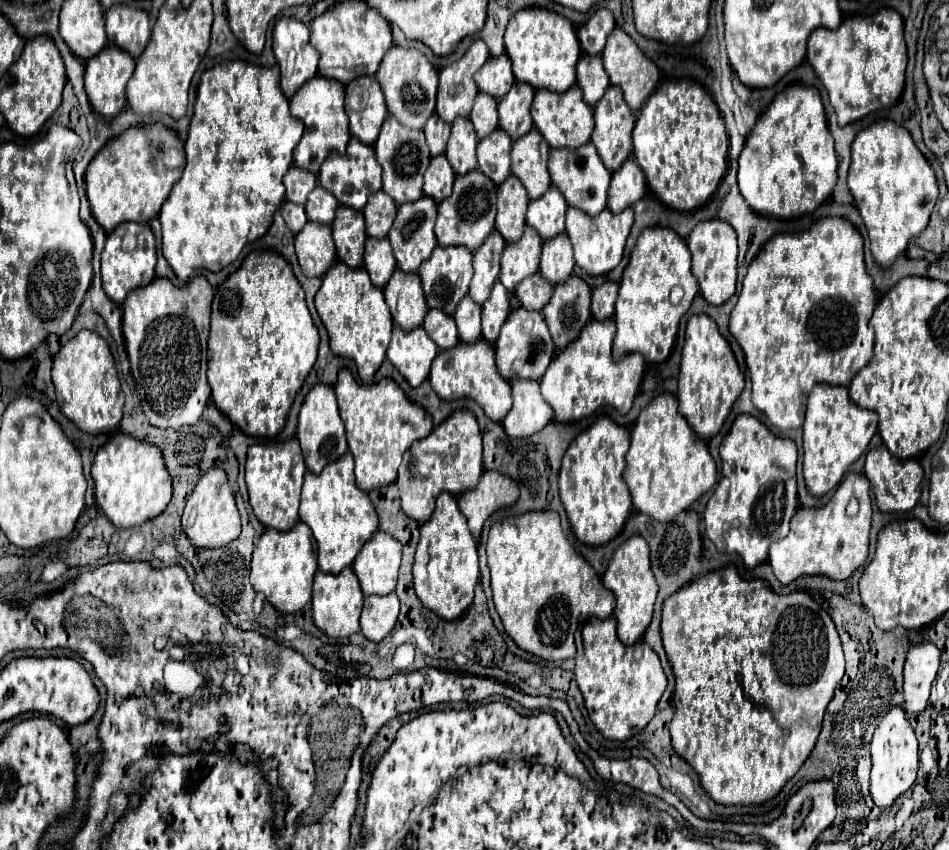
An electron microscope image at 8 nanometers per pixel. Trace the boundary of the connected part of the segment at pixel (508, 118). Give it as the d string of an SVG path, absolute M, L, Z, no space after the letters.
M515 83L511 91L499 101L499 127L511 135L511 139L519 139L527 131L531 131L531 103L535 89L527 83Z

